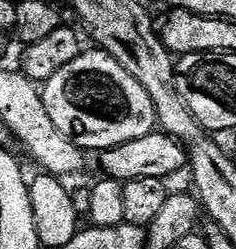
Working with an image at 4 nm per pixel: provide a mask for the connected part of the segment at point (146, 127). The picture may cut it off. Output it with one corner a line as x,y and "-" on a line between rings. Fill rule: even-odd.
86,49
78,58
71,60
67,68
55,72
55,76
44,83
45,107
51,120
55,120
55,128
59,128
63,136
67,136
80,150
86,152
110,150
119,144
127,144
129,140
139,140
154,133
157,113
151,104
151,96
147,96
147,88
143,88
143,84
139,84
139,80
135,80
135,76
131,76
123,64
119,64
104,50
92,49

